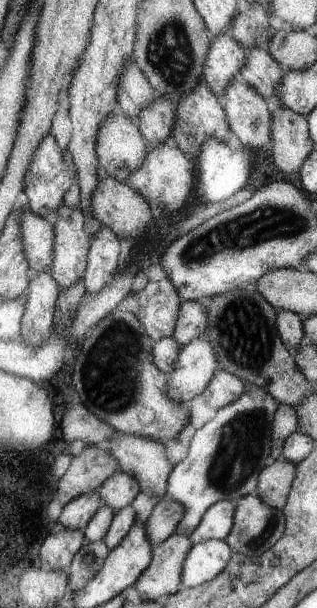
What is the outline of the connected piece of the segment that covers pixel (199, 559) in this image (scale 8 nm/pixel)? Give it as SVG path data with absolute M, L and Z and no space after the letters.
M206 540L193 544L183 565L181 588L202 585L226 569L232 547L225 540Z

